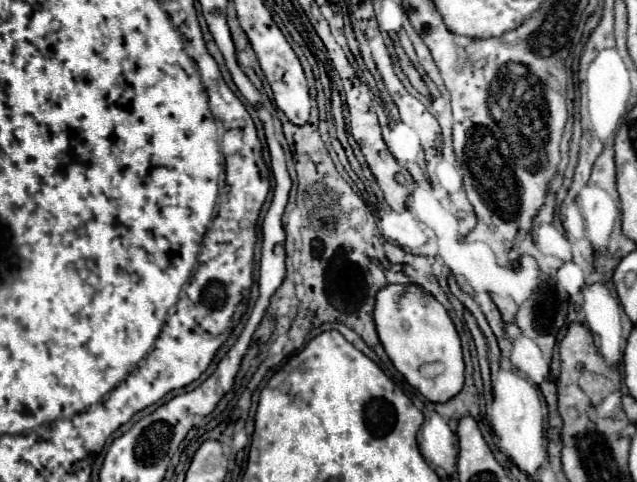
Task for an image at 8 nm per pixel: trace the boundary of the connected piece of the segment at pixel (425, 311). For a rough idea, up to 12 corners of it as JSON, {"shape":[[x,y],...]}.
{"shape":[[387,285],[373,317],[395,369],[433,403],[463,389],[461,341],[419,285]]}

